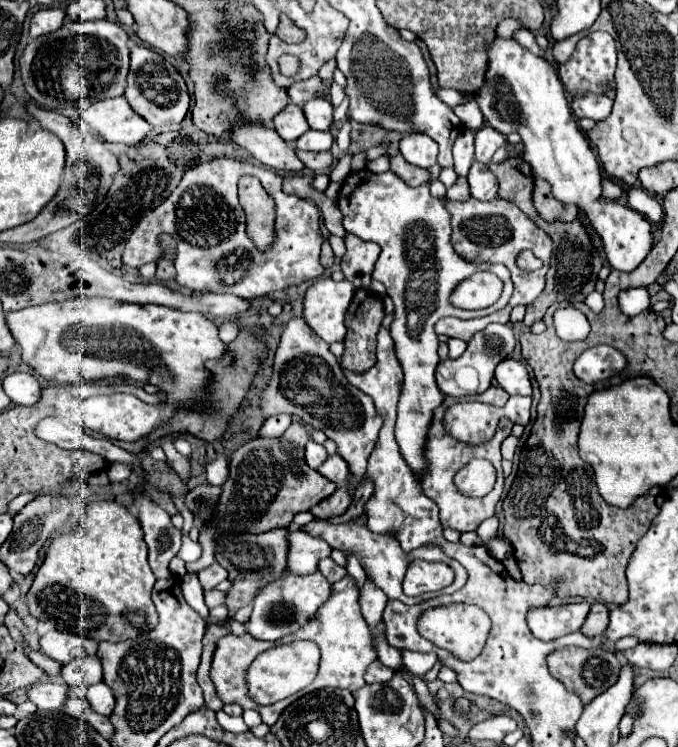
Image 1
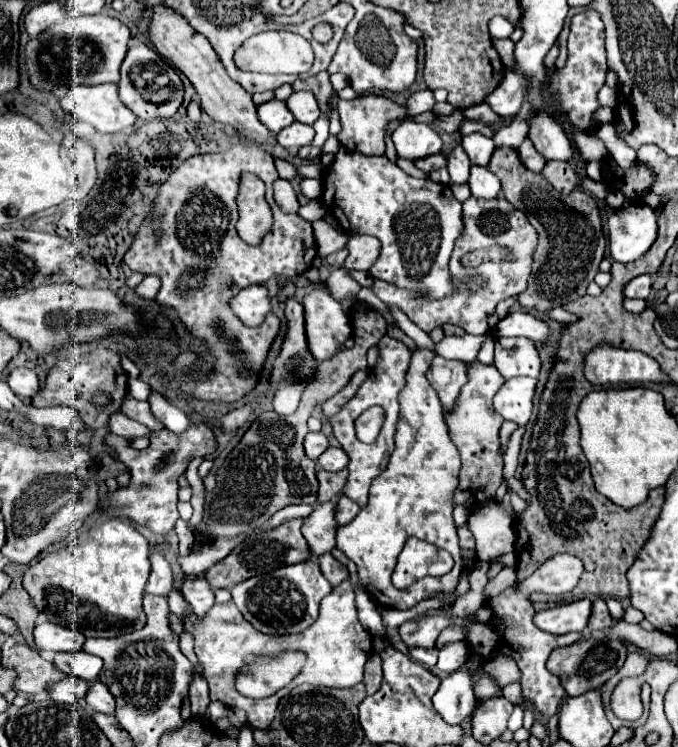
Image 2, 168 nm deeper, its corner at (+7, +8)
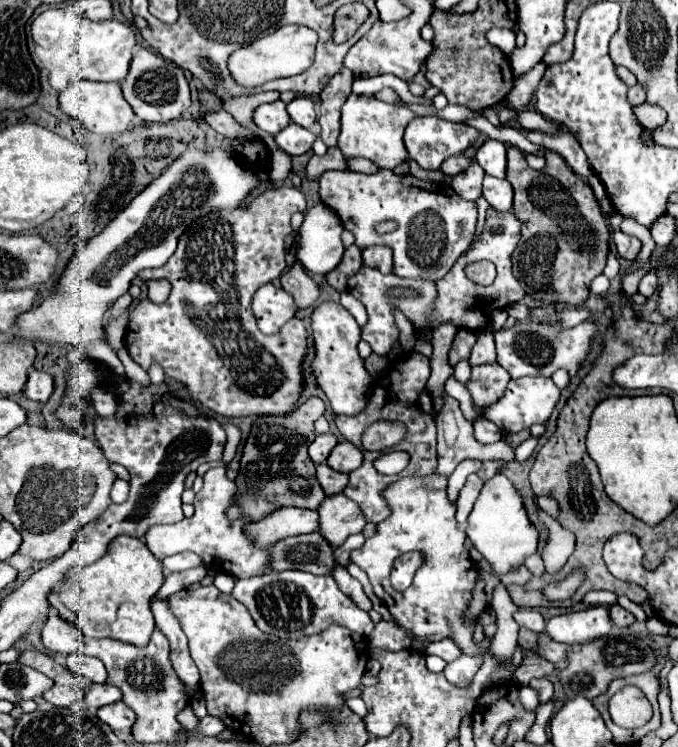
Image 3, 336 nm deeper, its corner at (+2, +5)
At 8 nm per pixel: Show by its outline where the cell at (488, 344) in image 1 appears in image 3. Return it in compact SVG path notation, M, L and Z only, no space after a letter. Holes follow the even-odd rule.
M444 394L444 400L446 400L444 408L434 416L434 422L436 422L436 428L438 428L438 472L442 476L450 476L454 472L454 468L466 458L478 458L480 462L486 462L486 460L512 462L514 460L514 448L506 440L496 442L494 448L476 442L476 438L472 434L472 424L462 416L462 410L460 410L458 402L454 398L450 398L448 394Z

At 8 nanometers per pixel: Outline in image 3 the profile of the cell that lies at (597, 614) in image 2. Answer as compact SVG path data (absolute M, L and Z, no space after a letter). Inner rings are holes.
M614 604L614 606L610 608L610 618L612 618L612 622L614 622L616 626L630 626L630 624L636 622L634 614L630 614L628 610L624 610L624 608L618 606L618 604Z

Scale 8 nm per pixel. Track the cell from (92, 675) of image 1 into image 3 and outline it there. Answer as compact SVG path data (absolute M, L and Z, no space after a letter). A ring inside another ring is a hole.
M74 652L74 654L68 656L68 668L70 668L72 672L76 672L76 674L80 674L80 676L92 680L92 682L96 682L96 684L106 682L106 668L104 668L104 664L100 662L100 670L98 670L98 664L94 662L94 660L98 660L98 658L90 658L90 660L88 660L88 658L90 658L90 656L84 658L82 652Z

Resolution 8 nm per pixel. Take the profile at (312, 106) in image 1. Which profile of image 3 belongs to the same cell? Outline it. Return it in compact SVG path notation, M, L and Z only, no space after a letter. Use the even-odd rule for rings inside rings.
M300 96L300 98L294 98L288 106L286 106L288 114L290 114L290 120L294 124L300 124L304 128L312 126L316 122L316 110L314 110L314 102L306 96Z

